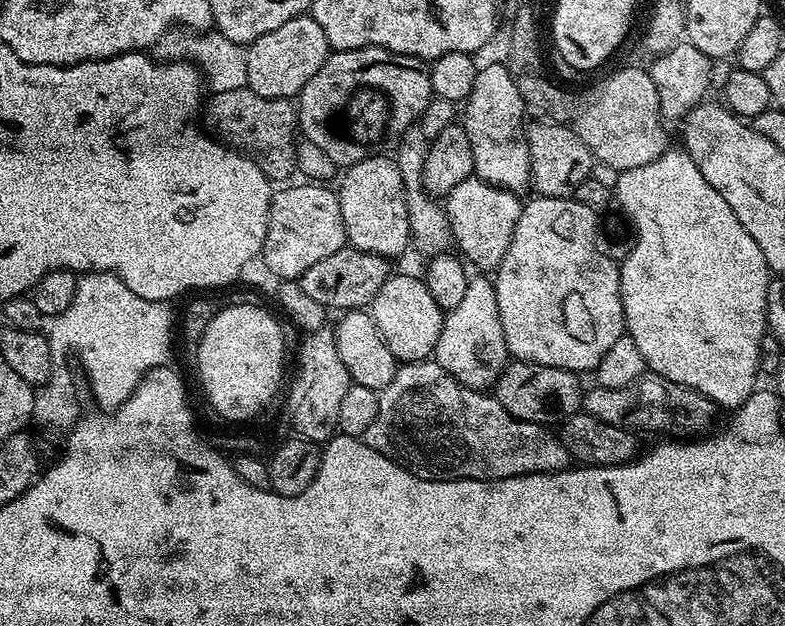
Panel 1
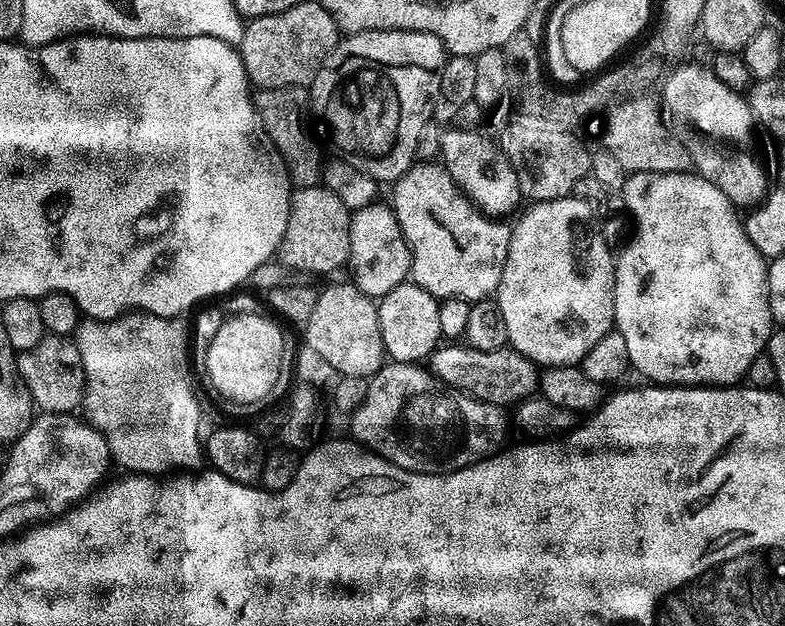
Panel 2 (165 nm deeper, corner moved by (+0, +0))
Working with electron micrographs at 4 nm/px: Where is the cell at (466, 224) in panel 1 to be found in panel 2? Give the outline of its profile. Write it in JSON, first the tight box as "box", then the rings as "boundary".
{"box":[439,131,522,218],"boundary":[[[451,131],[444,132],[440,136],[439,159],[452,181],[485,216],[504,218],[507,212],[515,213],[522,204],[518,174],[514,174],[514,166],[506,158],[499,143],[493,137],[491,140],[490,137],[484,136],[483,131]]]}

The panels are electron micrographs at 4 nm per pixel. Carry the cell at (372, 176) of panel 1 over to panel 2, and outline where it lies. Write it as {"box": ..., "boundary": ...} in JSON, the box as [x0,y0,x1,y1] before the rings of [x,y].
{"box":[348,202,412,300],"boundary":[[[373,202],[357,209],[352,215],[350,226],[351,254],[348,268],[352,270],[352,282],[356,288],[378,300],[394,286],[405,283],[411,275],[412,255],[405,242],[397,216],[389,205]]]}

